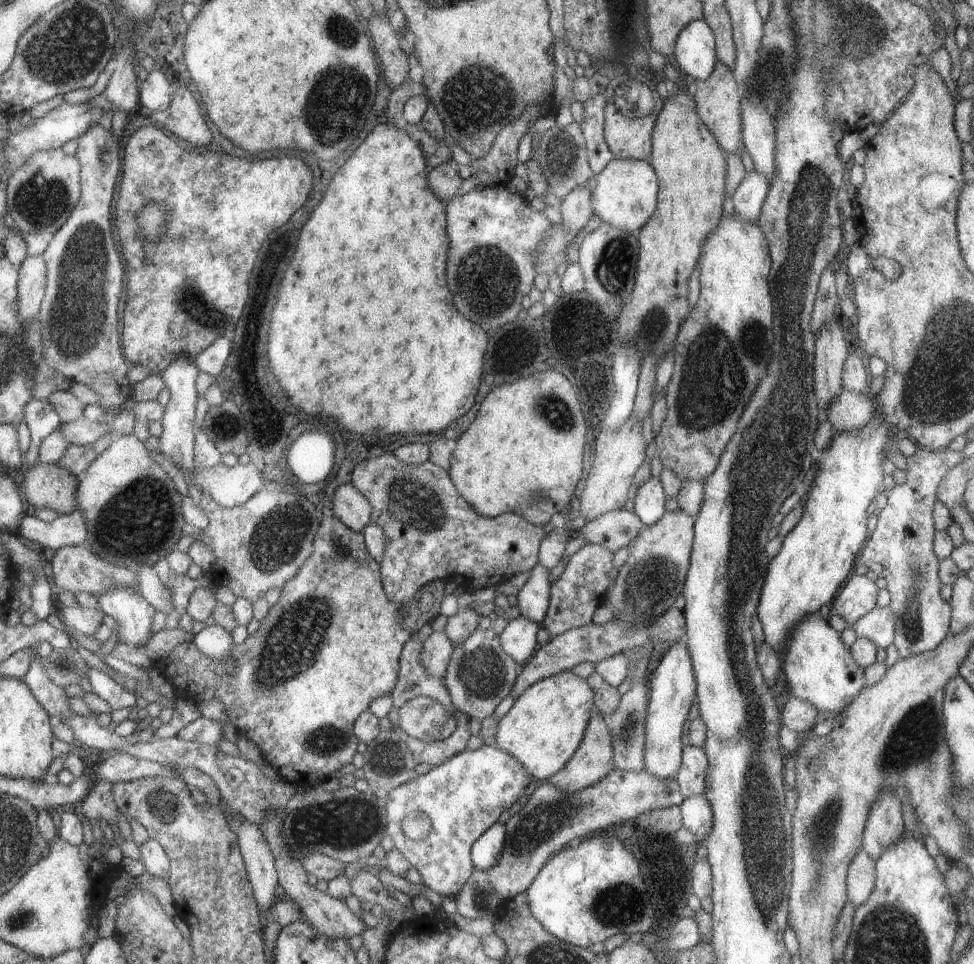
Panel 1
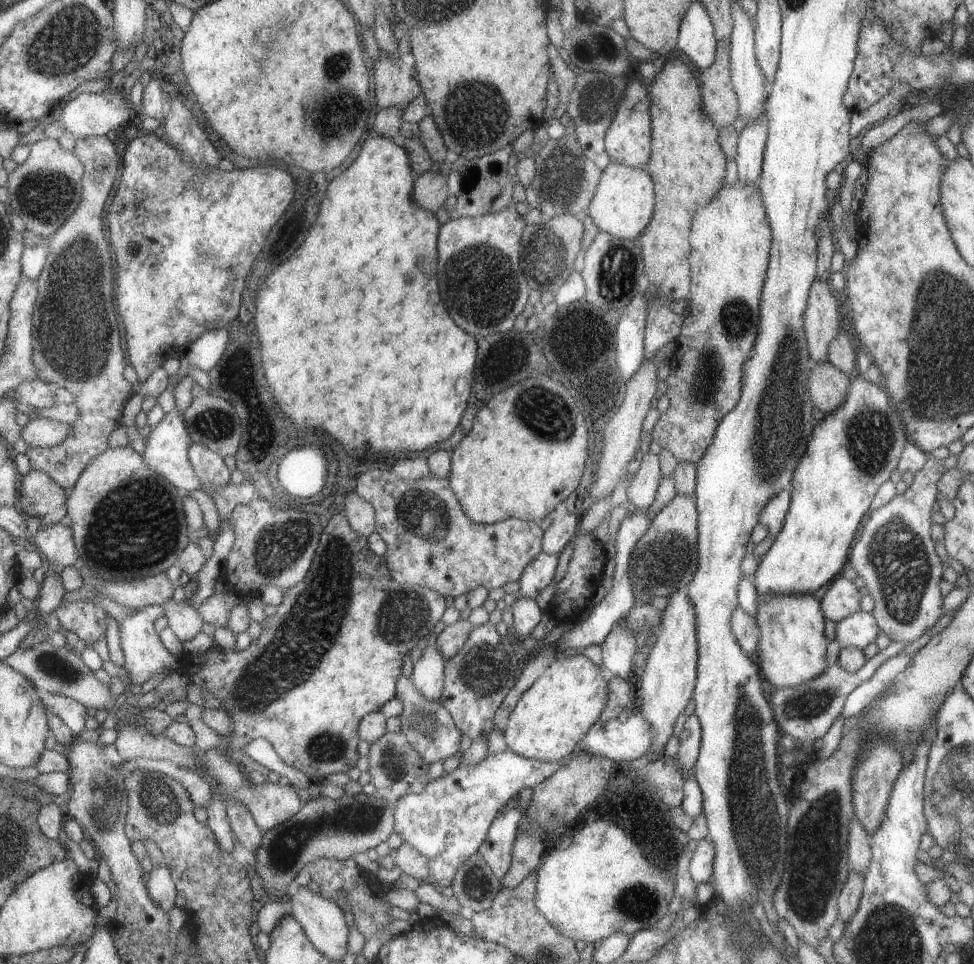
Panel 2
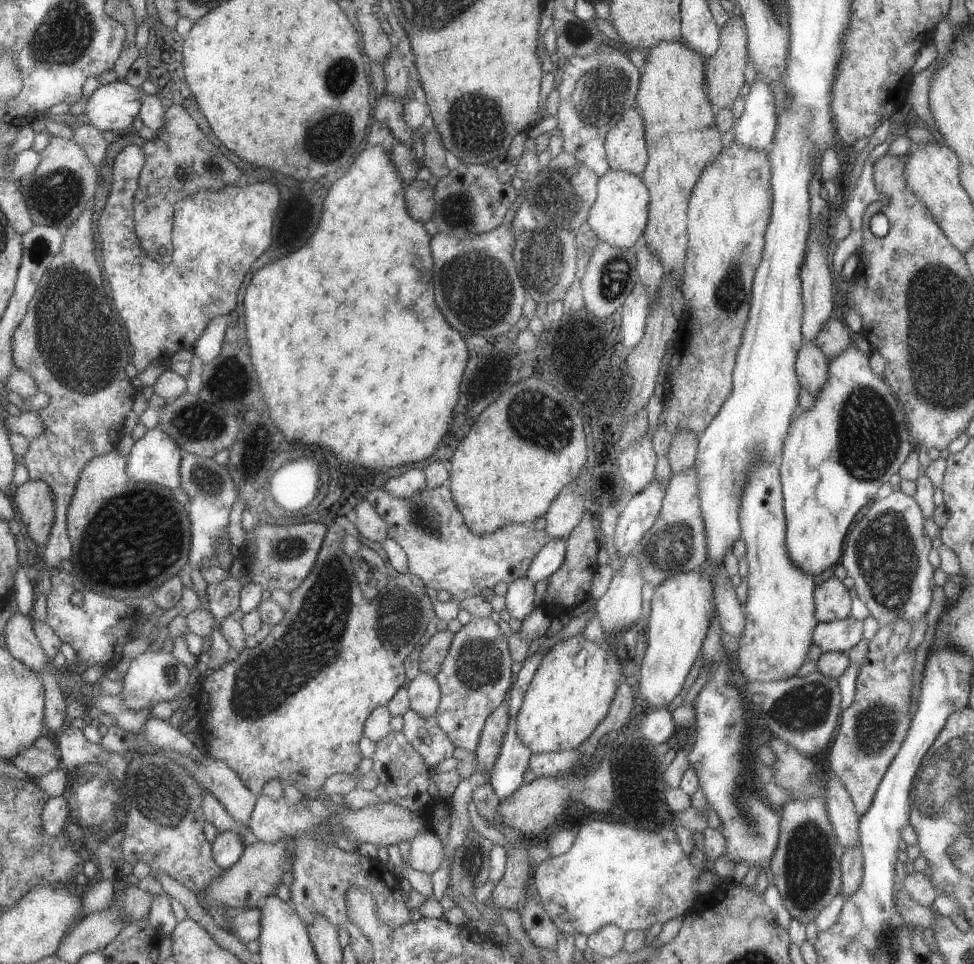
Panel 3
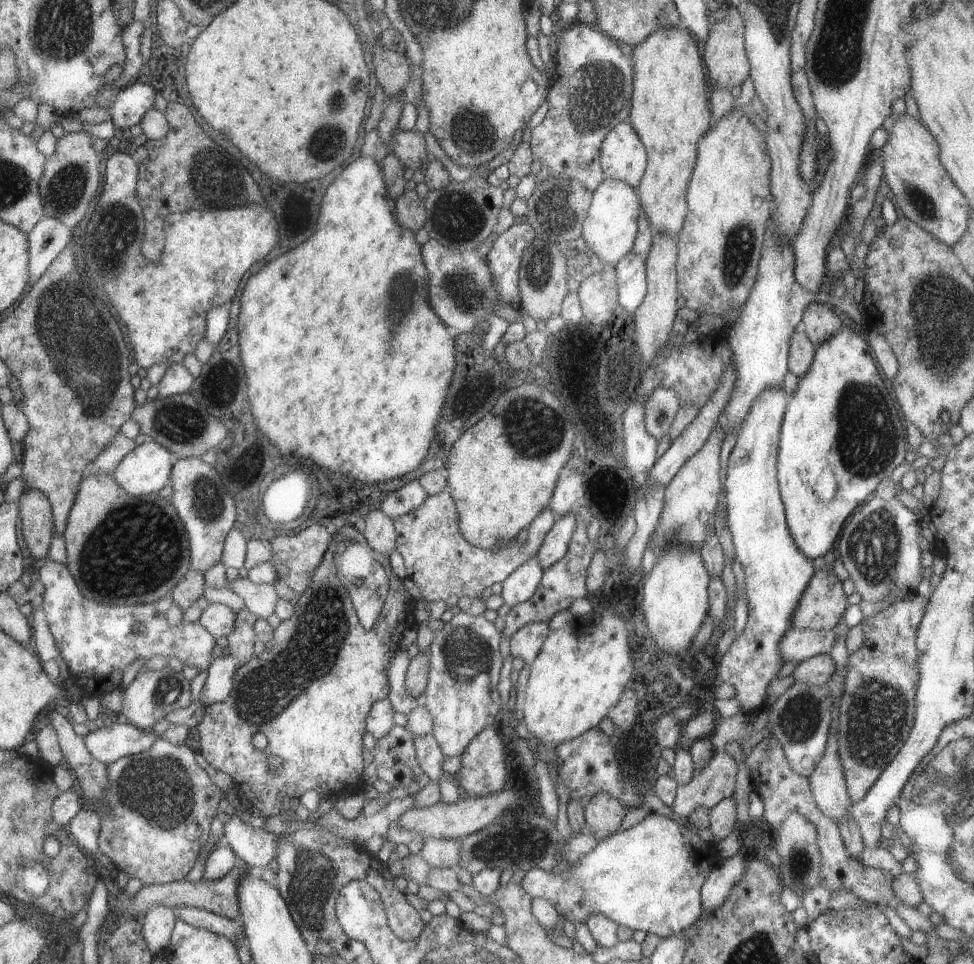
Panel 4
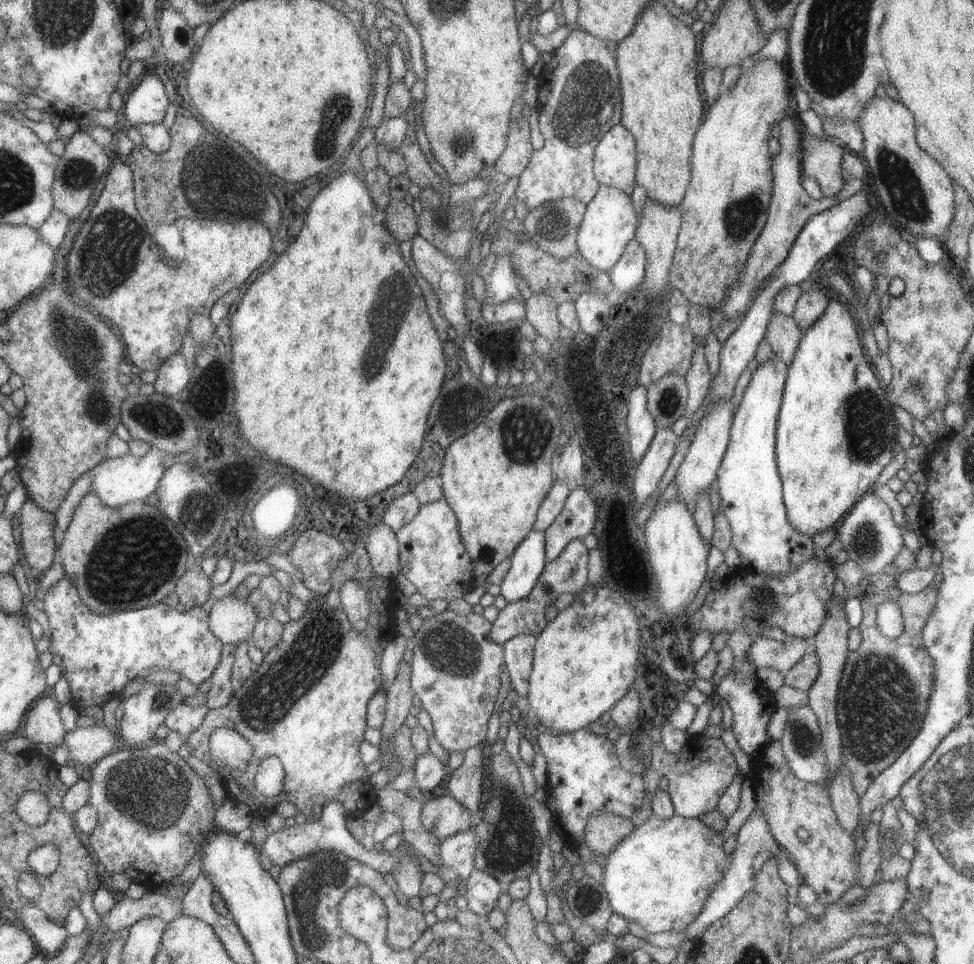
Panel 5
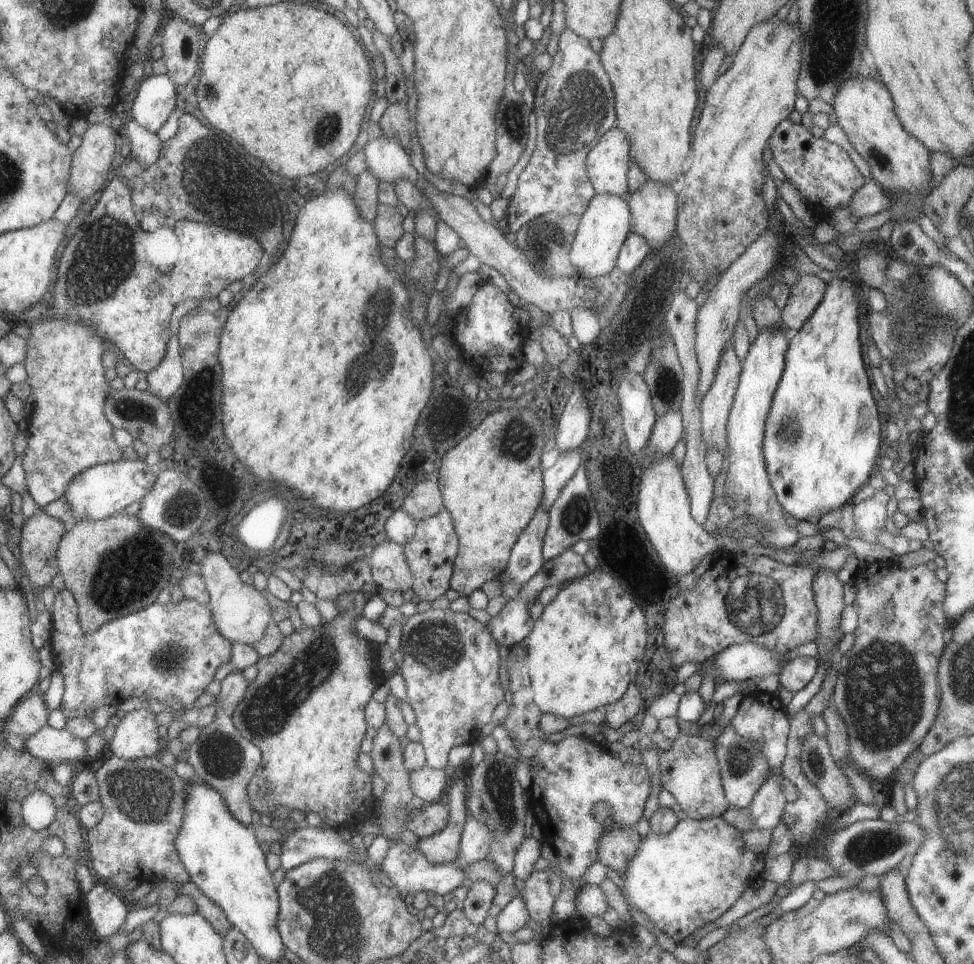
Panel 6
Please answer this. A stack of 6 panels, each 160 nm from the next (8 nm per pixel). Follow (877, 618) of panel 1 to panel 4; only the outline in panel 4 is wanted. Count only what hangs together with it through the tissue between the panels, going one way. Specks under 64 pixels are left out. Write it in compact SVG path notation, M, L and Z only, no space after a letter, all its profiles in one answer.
M791 626L783 631L777 641L778 655L783 663L798 663L819 653L828 654L833 638L833 629L798 629Z

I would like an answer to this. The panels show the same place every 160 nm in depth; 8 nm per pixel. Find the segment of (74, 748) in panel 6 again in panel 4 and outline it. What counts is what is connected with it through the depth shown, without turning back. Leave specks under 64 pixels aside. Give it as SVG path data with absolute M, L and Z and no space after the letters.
M114 720L112 726L90 729L82 739L95 760L109 764L118 758L143 752L159 736L153 730L142 731L129 722Z

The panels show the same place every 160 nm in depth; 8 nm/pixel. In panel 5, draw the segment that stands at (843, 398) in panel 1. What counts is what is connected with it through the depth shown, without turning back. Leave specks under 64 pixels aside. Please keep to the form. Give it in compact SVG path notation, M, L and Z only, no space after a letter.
M772 312L764 339L767 340L772 352L788 366L802 334L803 331L795 324L791 315Z

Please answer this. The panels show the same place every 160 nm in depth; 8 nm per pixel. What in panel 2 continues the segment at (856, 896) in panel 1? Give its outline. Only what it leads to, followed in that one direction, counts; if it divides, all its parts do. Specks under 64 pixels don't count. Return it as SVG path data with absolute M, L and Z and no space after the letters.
M855 815L851 816L851 822L849 822L847 851L849 870L855 870L857 874L865 876L865 870L867 870L867 866L869 866L872 858L870 838Z

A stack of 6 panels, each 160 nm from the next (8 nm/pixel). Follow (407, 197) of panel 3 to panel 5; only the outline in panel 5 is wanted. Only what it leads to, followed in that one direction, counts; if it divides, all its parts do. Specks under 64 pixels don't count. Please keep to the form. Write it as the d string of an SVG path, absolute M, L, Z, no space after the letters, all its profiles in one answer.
M403 200L389 201L384 208L384 227L398 243L410 240L416 234L416 216L411 205Z

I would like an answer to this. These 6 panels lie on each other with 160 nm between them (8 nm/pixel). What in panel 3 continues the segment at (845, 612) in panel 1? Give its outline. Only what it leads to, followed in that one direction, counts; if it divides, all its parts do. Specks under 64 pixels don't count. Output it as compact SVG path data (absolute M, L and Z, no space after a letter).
M834 576L817 584L813 591L816 622L826 623L850 616L849 591Z

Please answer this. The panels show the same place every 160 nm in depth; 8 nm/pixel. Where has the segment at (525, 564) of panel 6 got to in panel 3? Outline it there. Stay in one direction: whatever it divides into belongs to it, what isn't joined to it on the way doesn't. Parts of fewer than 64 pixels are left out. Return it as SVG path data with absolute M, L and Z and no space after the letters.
M519 577L512 580L506 588L504 595L505 609L509 613L510 617L516 618L522 621L536 606L533 605L535 602L535 592L533 591L534 582L531 582L527 577Z

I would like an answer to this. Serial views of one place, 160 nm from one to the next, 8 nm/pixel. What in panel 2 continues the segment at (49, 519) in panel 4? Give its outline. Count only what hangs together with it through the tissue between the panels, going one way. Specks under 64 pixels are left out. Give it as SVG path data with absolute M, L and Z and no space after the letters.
M30 469L20 477L19 490L21 511L37 518L40 526L66 520L66 493L45 472Z

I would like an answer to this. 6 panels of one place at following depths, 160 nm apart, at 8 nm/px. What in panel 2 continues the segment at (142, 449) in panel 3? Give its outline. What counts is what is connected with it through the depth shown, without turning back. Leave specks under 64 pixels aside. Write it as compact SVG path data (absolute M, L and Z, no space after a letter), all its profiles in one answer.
M175 406L171 411L167 412L161 422L155 427L150 428L151 434L147 436L145 441L145 452L141 454L145 466L163 476L167 482L171 482L175 488L182 489L185 492L200 490L205 492L205 484L199 482L199 478L195 476L195 472L188 460L188 449L190 446L189 434L187 434L187 426L185 420L181 416L181 411Z

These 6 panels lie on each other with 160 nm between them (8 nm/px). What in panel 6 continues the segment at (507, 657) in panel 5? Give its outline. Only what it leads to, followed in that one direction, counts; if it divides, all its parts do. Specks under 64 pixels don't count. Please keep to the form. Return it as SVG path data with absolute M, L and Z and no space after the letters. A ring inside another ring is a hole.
M518 644L509 648L508 689L512 693L512 701L505 706L508 712L499 725L507 732L511 747L517 748L515 760L528 762L530 784L526 792L529 811L535 816L540 840L547 842L557 857L555 870L547 868L531 871L520 891L529 920L537 923L545 933L551 927L551 905L561 890L562 875L577 888L585 884L581 876L598 860L599 837L607 830L634 826L642 817L643 805L651 790L651 780L643 763L619 761L608 753L605 744L594 742L585 732L578 737L567 736L557 743L543 740L544 734L537 727L541 712L532 699L533 691L523 653ZM510 650L514 650L514 653ZM596 802L604 802L611 807L612 819L608 825L599 824L593 818L591 809Z

